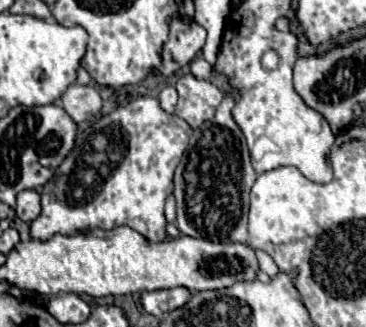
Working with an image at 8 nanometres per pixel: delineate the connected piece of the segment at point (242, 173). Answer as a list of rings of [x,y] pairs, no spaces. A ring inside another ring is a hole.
[[[228,92],[222,104],[216,110],[214,122],[204,122],[200,130],[194,130],[190,136],[188,150],[184,152],[176,174],[174,174],[174,196],[178,202],[176,226],[182,234],[192,238],[204,238],[212,242],[248,242],[248,192],[256,180],[256,172],[250,164],[248,146],[244,142],[244,134],[232,118],[232,106],[236,104],[236,96]]]

